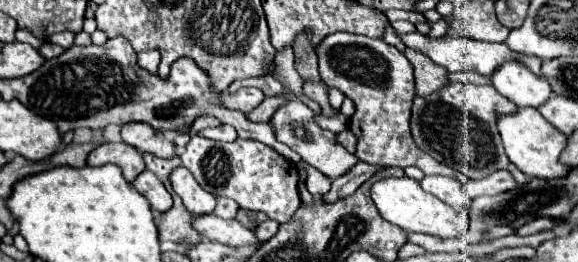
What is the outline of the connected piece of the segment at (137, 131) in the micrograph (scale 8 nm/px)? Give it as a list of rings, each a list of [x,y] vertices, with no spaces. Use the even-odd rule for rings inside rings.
[[[128,124],[122,126],[122,140],[140,152],[154,154],[158,158],[174,158],[178,154],[174,142],[166,140],[162,132],[152,130],[148,124]]]

